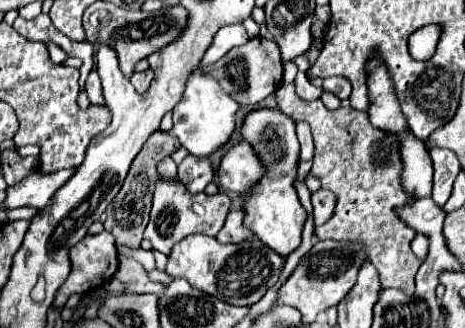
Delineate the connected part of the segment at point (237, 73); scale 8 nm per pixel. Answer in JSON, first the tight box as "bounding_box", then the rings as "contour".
{"bounding_box":[205,37,283,105],"contour":[[[263,37],[249,39],[243,47],[235,47],[223,59],[205,67],[205,73],[219,81],[219,85],[241,105],[257,105],[267,99],[279,85],[283,77],[283,61],[279,47]]]}

